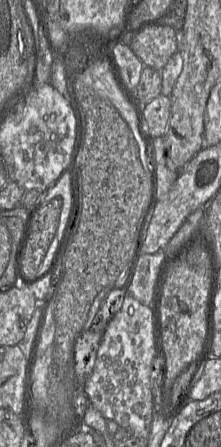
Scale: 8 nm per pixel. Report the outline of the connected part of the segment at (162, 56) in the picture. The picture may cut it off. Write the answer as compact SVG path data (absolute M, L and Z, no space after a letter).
M145 25L129 47L145 66L161 70L178 51L178 31L167 25Z

